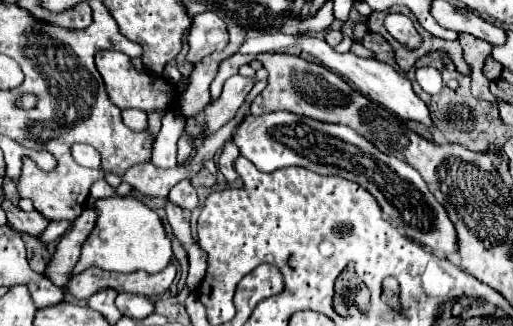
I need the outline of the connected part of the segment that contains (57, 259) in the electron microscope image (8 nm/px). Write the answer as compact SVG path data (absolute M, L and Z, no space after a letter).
M85 208L81 212L81 218L77 218L73 228L65 236L61 236L61 240L57 242L57 248L51 256L51 262L49 262L47 270L45 270L45 276L55 286L59 286L63 290L63 302L73 302L73 304L79 304L79 306L87 306L87 300L79 300L79 298L71 296L67 292L67 282L73 276L73 266L79 260L79 252L81 252L81 246L83 246L85 238L93 230L95 218L97 218L97 214L91 208Z

